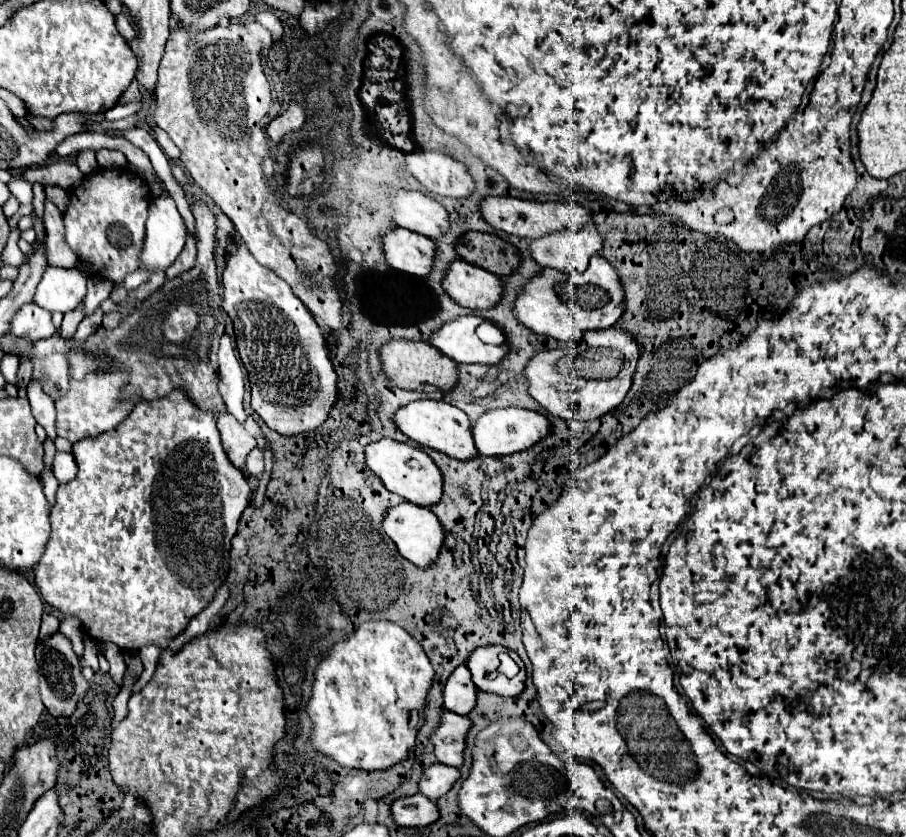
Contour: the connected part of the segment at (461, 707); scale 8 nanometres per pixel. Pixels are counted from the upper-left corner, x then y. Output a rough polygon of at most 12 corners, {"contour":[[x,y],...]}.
{"contour":[[467,666],[453,670],[443,690],[445,708],[465,716],[475,706]]}

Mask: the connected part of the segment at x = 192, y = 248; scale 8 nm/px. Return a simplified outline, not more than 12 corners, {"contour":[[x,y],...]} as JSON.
{"contour":[[187,232],[187,242],[179,258],[165,272],[167,278],[195,266],[197,244]]}

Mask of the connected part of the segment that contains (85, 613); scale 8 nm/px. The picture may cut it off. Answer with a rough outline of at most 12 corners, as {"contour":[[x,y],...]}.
{"contour":[[183,388],[75,442],[35,570],[121,650],[229,574],[249,486]]}

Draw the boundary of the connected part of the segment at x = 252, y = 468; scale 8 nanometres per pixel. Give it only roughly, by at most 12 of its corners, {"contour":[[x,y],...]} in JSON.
{"contour":[[259,448],[247,454],[245,470],[259,476],[265,470],[263,452]]}

